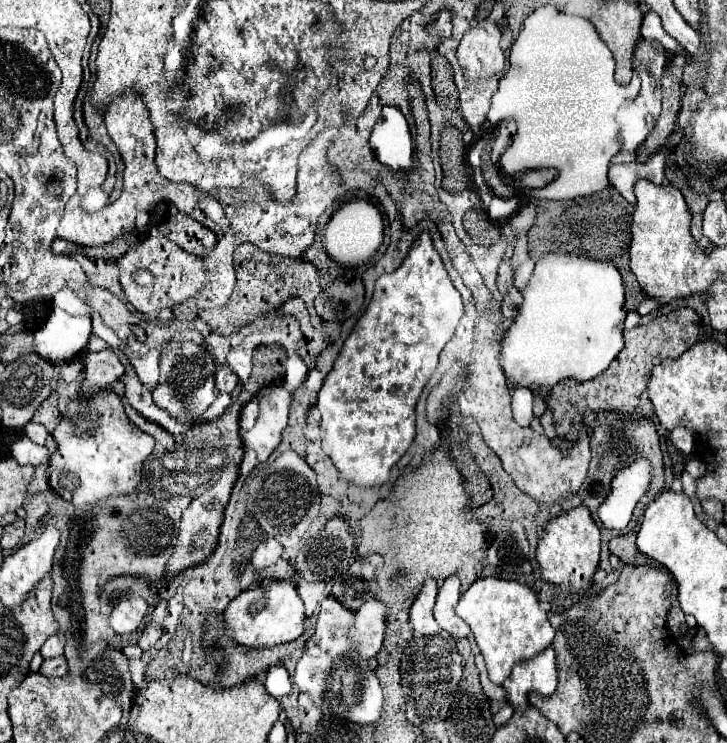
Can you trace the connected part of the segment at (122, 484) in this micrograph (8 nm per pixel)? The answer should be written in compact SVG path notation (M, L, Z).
M102 390L98 394L78 396L76 400L72 400L68 406L68 414L62 416L52 436L58 442L58 450L50 458L48 482L58 496L68 500L76 508L100 504L108 496L120 496L120 494L134 492L134 488L142 480L142 464L154 448L154 438L142 432L136 424L128 420L122 400L112 390Z

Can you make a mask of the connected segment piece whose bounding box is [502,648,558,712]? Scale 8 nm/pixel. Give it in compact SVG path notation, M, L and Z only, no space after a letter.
M546 648L534 660L526 660L514 666L510 678L504 680L506 700L514 712L524 712L528 708L528 694L536 692L540 696L552 696L558 684L558 672L554 662L554 650Z

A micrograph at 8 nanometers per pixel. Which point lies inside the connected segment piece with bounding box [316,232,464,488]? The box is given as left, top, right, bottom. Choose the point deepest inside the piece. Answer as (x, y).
(367, 401)

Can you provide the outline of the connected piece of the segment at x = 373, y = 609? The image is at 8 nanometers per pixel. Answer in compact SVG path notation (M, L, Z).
M368 600L354 612L356 620L350 628L350 638L356 644L356 652L364 658L374 658L376 652L380 652L382 648L386 628L384 610L386 606L382 602Z

